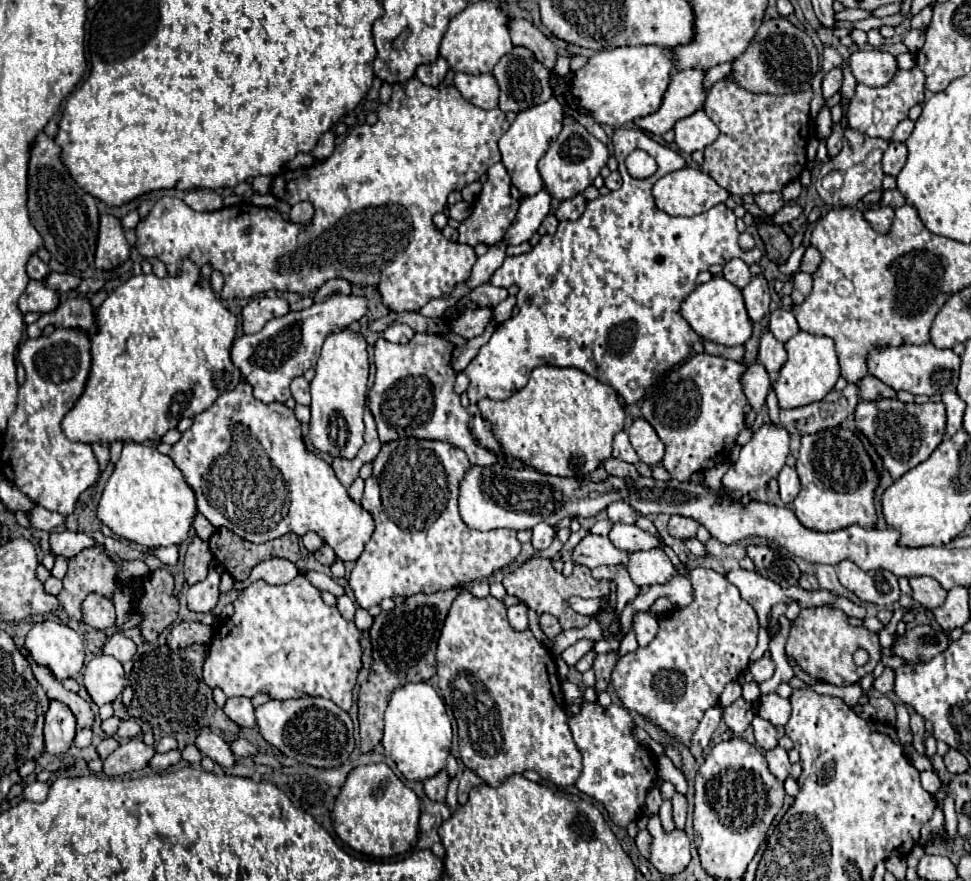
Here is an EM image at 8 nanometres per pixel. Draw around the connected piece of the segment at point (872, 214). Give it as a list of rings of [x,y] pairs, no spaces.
[[[878,207],[876,211],[864,211],[864,217],[878,233],[888,233],[892,227],[892,221],[894,221],[894,209]]]

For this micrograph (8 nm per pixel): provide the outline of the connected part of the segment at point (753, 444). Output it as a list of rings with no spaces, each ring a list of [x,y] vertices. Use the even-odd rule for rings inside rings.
[[[764,423],[758,431],[754,431],[752,439],[740,449],[740,459],[734,465],[730,465],[730,469],[722,477],[722,483],[736,497],[748,495],[748,493],[756,491],[758,487],[764,487],[772,477],[778,477],[780,469],[786,463],[788,453],[790,453],[790,435],[788,435],[788,431],[780,425]]]

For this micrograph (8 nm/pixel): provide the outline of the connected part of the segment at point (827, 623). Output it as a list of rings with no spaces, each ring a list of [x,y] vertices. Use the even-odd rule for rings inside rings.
[[[824,605],[824,607],[812,607],[800,611],[800,615],[796,617],[790,629],[790,637],[786,641],[786,655],[794,657],[798,665],[812,677],[844,687],[844,685],[858,683],[866,673],[872,673],[872,669],[878,665],[882,657],[882,651],[880,651],[878,633],[868,631],[866,627],[852,627],[848,623],[848,617],[840,609]],[[860,647],[866,649],[870,655],[868,663],[862,667],[858,667],[852,661],[852,653]]]

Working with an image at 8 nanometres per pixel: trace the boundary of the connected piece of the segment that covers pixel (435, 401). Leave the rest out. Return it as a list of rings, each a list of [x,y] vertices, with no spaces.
[[[416,333],[406,345],[388,343],[380,337],[374,345],[376,379],[368,393],[368,407],[374,415],[378,437],[382,443],[416,437],[446,441],[460,447],[472,465],[494,465],[496,455],[474,441],[468,423],[470,415],[460,405],[460,397],[454,393],[456,373],[450,367],[450,355],[454,345],[440,335]]]

